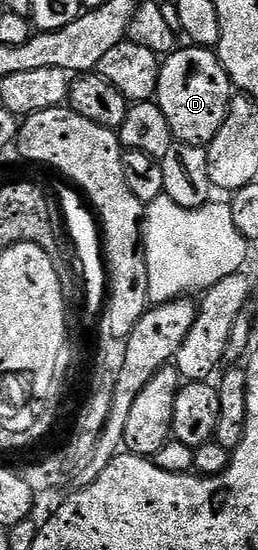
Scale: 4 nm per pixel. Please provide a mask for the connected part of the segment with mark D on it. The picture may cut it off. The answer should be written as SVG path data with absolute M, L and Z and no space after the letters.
M180 47L162 61L155 96L169 122L171 135L178 143L206 146L213 142L217 130L221 130L225 122L233 99L233 85L212 49L186 47Z

